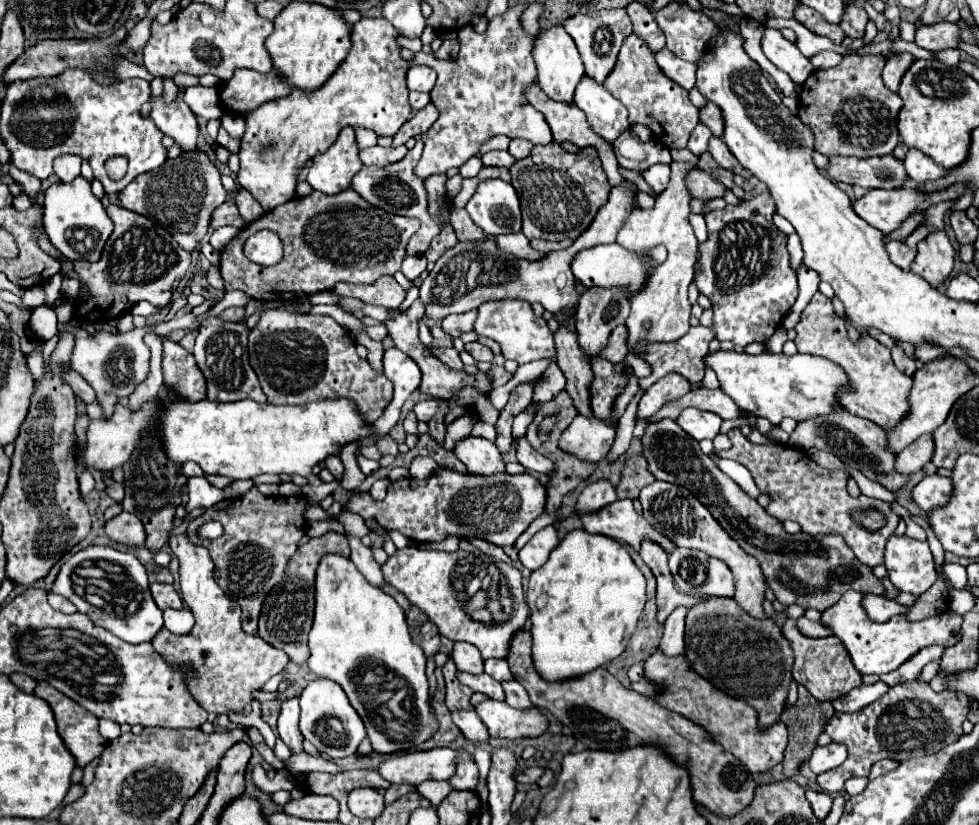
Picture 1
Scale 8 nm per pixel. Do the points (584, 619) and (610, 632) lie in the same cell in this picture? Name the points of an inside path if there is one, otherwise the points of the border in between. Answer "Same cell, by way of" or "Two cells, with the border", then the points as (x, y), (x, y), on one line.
Same cell, by way of (597, 630)

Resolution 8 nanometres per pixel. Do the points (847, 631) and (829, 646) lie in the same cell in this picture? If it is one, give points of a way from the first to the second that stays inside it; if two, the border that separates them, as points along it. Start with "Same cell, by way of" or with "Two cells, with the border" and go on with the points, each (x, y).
Two cells, with the border (834, 636), (839, 637), (844, 642), (853, 666), (863, 675)

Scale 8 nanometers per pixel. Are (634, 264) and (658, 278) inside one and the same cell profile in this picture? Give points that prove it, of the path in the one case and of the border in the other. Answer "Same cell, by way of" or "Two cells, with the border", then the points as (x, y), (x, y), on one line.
Two cells, with the border (667, 252), (665, 263), (661, 264), (658, 268), (653, 268), (649, 272), (648, 282), (635, 297)

